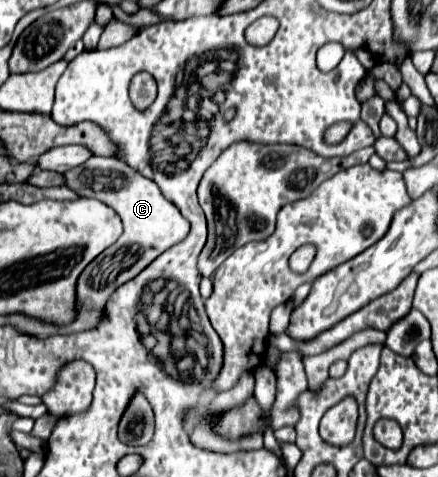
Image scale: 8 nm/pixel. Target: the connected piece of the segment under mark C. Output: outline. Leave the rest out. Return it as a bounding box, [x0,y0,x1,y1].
[65,156,189,334]

